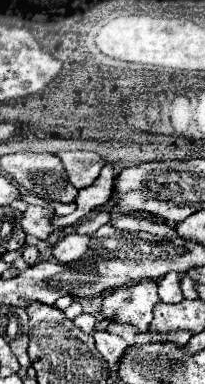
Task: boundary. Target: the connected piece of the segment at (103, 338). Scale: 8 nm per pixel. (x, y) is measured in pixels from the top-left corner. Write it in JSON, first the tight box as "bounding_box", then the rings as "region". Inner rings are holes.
{"bounding_box":[94,330,128,368],"region":[[[104,330],[94,332],[94,340],[96,340],[98,352],[104,356],[108,366],[118,368],[118,362],[122,358],[122,354],[126,354],[126,350],[128,350],[126,340],[120,338],[120,336],[112,336],[112,334],[104,332]]]}

